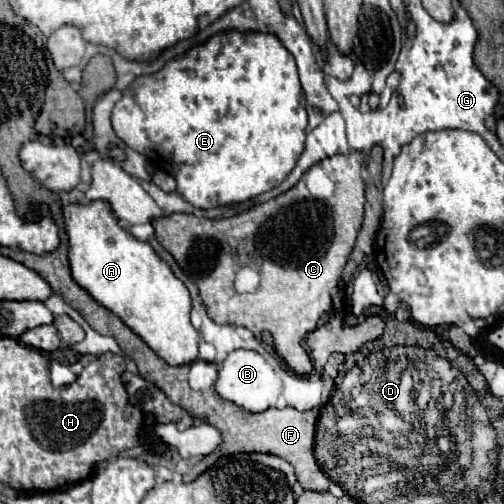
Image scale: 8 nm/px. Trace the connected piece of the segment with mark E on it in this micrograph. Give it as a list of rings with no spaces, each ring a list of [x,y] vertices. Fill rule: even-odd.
[[[228,30],[226,34],[218,34],[218,36],[210,38],[206,44],[192,48],[186,56],[180,56],[180,58],[168,62],[166,68],[162,68],[160,72],[156,72],[152,76],[136,78],[124,90],[122,100],[114,106],[114,112],[112,112],[112,126],[114,126],[116,136],[122,142],[126,142],[126,146],[144,154],[158,170],[172,174],[178,184],[178,194],[188,204],[202,208],[202,210],[228,206],[232,202],[246,202],[246,200],[256,198],[262,192],[268,192],[274,186],[278,186],[278,182],[282,182],[282,178],[286,178],[286,174],[290,174],[290,170],[294,168],[298,154],[302,154],[302,142],[306,138],[306,124],[308,124],[306,100],[304,100],[302,88],[300,88],[298,70],[296,70],[294,58],[290,58],[290,52],[272,34],[234,34],[234,30]]]

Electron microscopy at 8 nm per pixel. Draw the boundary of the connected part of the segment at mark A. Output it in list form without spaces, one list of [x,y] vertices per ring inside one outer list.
[[[102,202],[64,206],[68,260],[72,278],[102,306],[118,314],[150,350],[170,366],[186,366],[198,358],[200,332],[190,324],[190,292],[172,274],[148,242],[140,242],[114,222]]]

